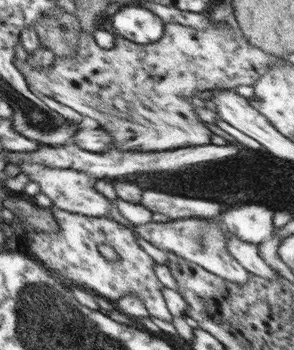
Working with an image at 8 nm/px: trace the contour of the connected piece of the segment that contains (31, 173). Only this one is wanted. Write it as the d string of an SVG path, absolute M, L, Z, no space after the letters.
M20 162L17 163L21 172L29 177L29 181L33 181L40 186L41 192L46 194L54 206L64 211L87 215L88 217L99 218L109 216L112 208L112 201L100 194L94 188L94 180L90 174L74 171L73 169L56 169L46 167L44 164Z

